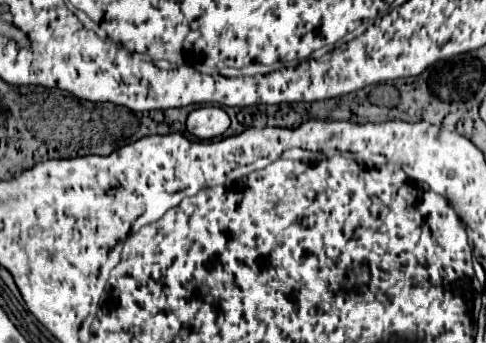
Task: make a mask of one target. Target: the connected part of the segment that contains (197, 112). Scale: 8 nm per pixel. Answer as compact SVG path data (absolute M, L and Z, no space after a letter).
M212 105L194 109L186 121L186 129L198 139L220 137L226 133L228 127L230 127L228 113L220 107L212 107Z

